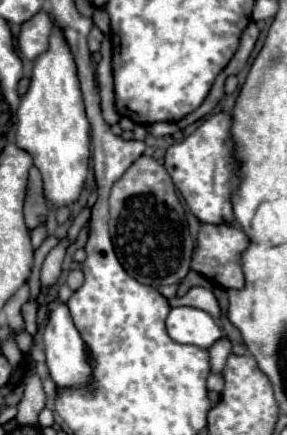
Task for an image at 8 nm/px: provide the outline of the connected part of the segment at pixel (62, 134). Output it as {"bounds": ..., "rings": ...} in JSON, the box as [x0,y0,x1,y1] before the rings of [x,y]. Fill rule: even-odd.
{"bounds":[16,27,90,209],"rings":[[[58,27],[50,37],[48,51],[34,61],[30,89],[18,109],[16,145],[32,155],[34,167],[38,167],[44,181],[44,197],[54,209],[70,207],[78,201],[88,175],[90,125],[84,113],[76,65]]]}

